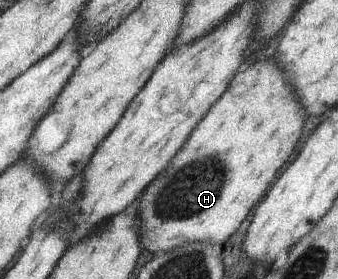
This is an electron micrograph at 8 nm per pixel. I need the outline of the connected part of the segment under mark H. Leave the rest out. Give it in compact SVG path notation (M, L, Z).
M274 60L258 62L256 68L238 72L162 174L145 188L140 202L143 248L158 256L194 240L220 245L232 232L236 232L240 222L266 194L274 182L274 174L292 154L305 118L304 108L294 96L288 78Z

